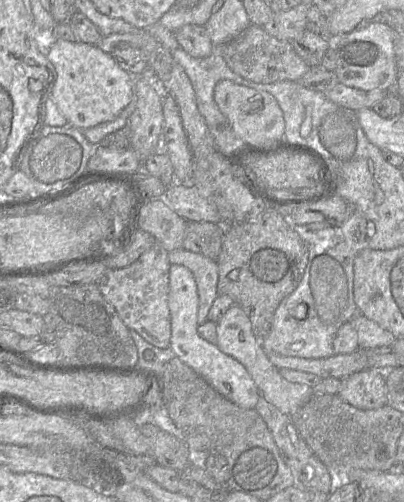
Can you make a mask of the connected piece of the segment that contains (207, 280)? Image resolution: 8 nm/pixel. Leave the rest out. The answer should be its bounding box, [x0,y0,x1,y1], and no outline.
[169,248,218,326]

